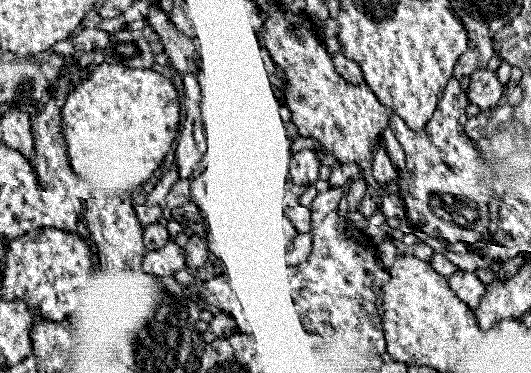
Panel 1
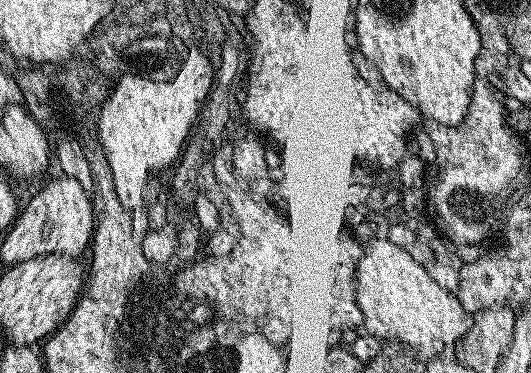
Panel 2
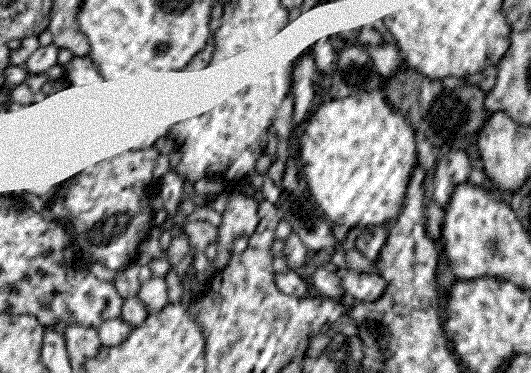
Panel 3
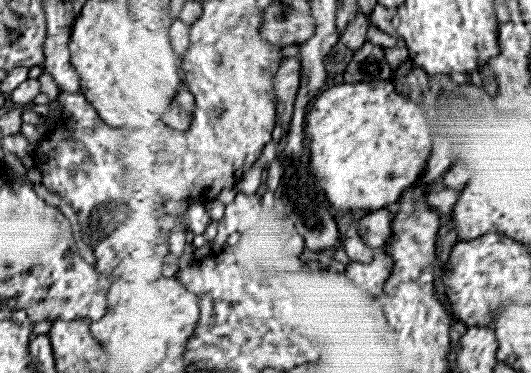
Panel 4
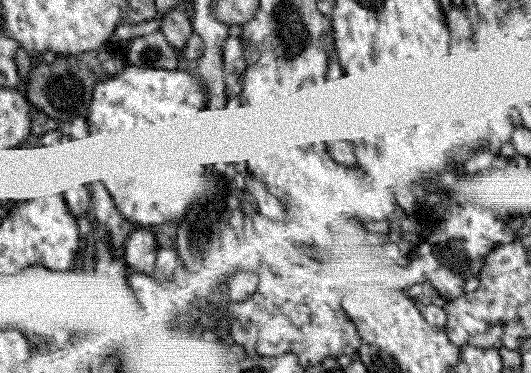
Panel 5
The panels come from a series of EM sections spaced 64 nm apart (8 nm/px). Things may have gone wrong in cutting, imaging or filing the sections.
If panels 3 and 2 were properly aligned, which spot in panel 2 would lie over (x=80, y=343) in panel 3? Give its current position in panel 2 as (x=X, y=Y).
(x=501, y=330)

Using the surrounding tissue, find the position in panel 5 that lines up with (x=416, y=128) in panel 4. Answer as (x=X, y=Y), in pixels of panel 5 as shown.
(x=102, y=104)

